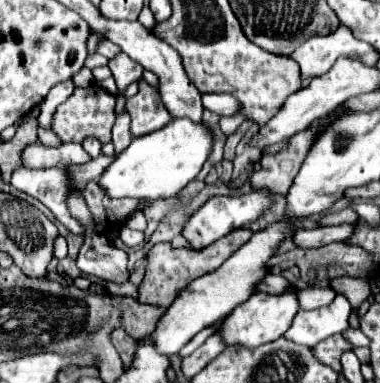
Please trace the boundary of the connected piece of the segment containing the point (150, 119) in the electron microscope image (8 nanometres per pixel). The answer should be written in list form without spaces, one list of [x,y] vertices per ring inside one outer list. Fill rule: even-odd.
[[[143,78],[139,80],[139,92],[125,104],[131,116],[131,134],[143,136],[159,130],[171,120],[171,114],[161,102],[159,88],[149,86]]]

